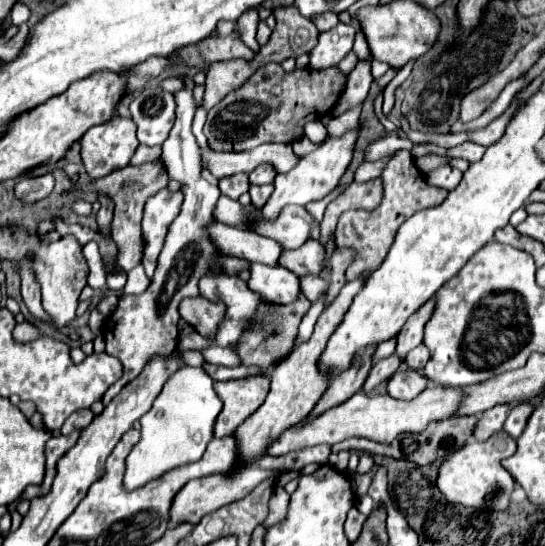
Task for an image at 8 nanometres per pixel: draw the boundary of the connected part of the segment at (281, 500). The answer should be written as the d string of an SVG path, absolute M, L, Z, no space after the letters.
M276 484L274 488L274 494L272 494L272 500L270 500L270 514L268 518L264 520L266 526L272 526L276 524L278 520L284 520L286 512L288 512L288 502L290 502L290 496L286 494L286 490L282 486Z

